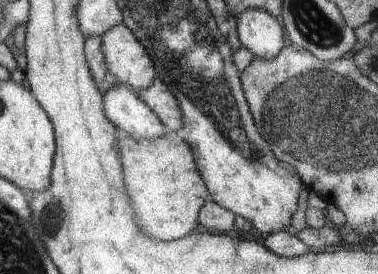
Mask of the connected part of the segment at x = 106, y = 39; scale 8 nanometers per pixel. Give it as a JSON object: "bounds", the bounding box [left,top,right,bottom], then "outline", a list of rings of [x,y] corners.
{"bounds":[100,24,156,91],"outline":[[[124,24],[110,27],[100,36],[105,65],[118,83],[138,91],[148,88],[156,78],[151,58],[141,41]]]}

